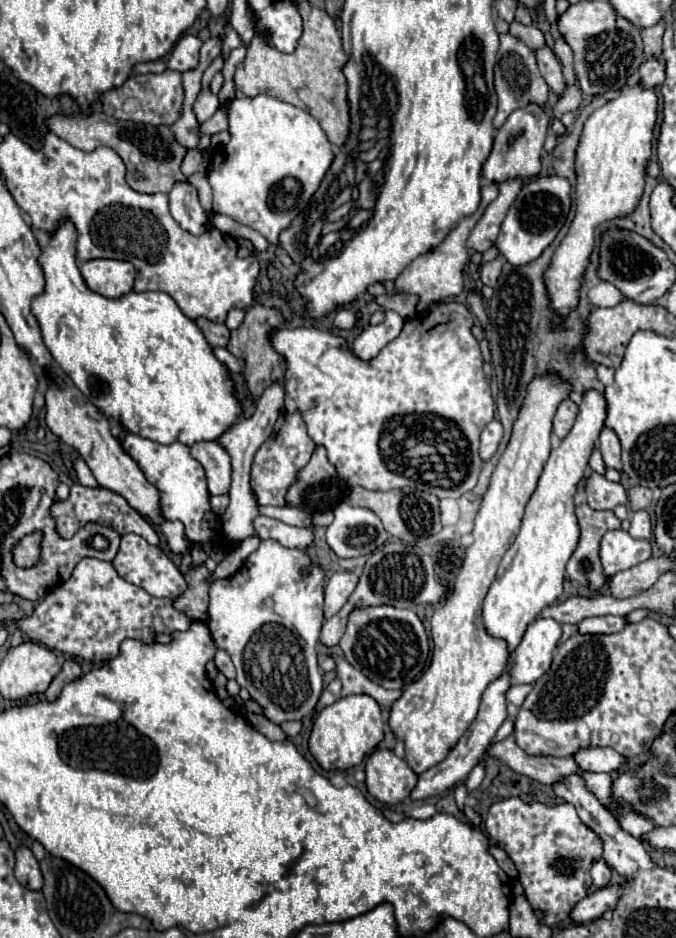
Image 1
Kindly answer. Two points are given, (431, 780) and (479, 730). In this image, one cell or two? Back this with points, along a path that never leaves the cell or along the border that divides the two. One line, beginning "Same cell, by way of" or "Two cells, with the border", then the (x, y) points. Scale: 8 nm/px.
Same cell, by way of (463, 768)

